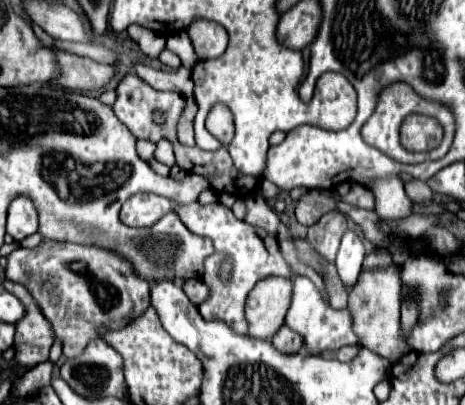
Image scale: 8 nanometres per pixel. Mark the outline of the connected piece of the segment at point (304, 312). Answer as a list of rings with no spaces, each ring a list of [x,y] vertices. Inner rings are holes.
[[[298,275],[294,279],[292,305],[290,305],[288,313],[286,313],[286,325],[304,337],[304,349],[306,349],[306,353],[316,355],[316,353],[326,351],[326,349],[338,351],[338,349],[342,349],[346,345],[360,343],[360,337],[354,333],[352,323],[354,323],[354,319],[352,319],[350,307],[334,309],[334,307],[330,307],[330,303],[322,297],[320,289],[308,277]]]

